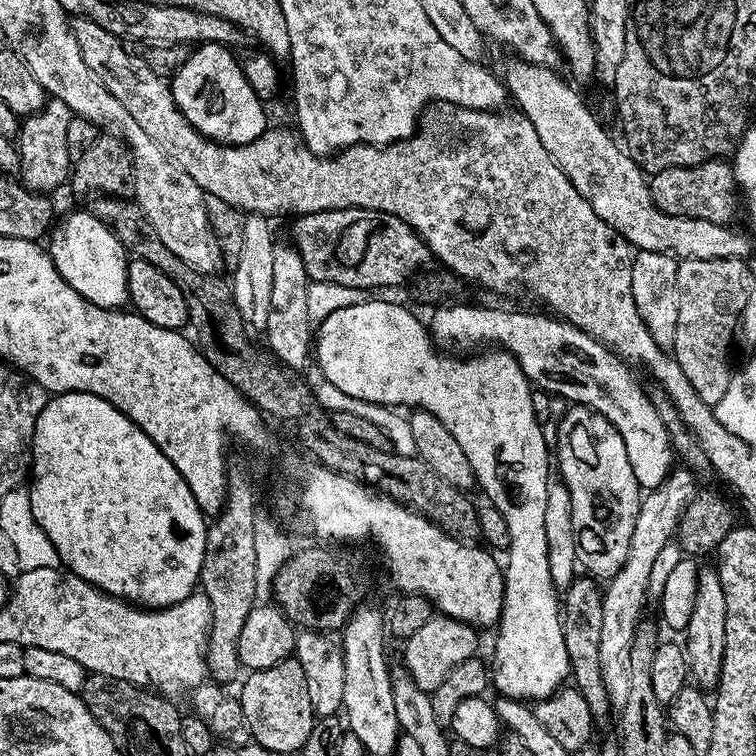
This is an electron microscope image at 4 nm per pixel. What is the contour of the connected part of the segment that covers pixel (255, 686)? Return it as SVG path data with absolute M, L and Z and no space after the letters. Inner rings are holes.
M289 658L261 672L252 672L238 693L251 739L263 748L278 750L282 754L299 753L310 737L314 723L310 694L306 694L306 674L295 658Z

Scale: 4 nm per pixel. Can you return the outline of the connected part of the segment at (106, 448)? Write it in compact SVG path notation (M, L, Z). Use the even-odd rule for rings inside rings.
M61 392L53 395L42 414L38 414L30 449L30 506L38 526L42 526L60 556L61 565L76 576L81 576L86 583L93 584L101 592L107 592L109 596L119 596L121 600L127 600L133 605L155 610L182 602L197 591L206 550L208 524L194 494L190 494L190 486L186 486L182 474L178 474L178 470L162 454L162 450L137 424L93 392Z

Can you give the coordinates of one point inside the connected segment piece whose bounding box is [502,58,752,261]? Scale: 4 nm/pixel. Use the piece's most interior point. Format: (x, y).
(615, 185)

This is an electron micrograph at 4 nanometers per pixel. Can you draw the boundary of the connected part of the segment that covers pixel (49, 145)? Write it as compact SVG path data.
M49 99L40 111L27 117L21 123L18 133L18 151L20 154L19 179L25 188L37 194L52 194L55 188L60 188L70 176L74 161L70 158L66 146L66 129L70 127L73 112L66 102Z

